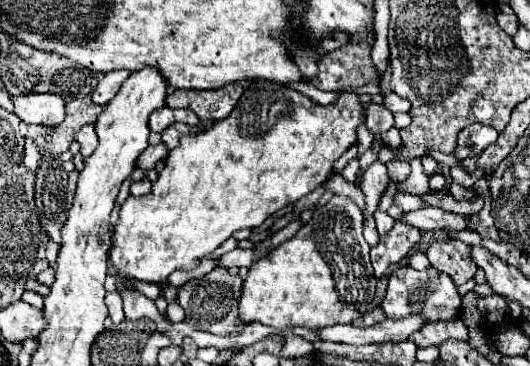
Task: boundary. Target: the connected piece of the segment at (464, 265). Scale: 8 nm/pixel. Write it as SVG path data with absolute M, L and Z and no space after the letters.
M459 240L431 242L425 254L433 268L449 274L457 284L465 284L469 278L475 276L477 266L469 256L467 246L463 248L463 242Z

